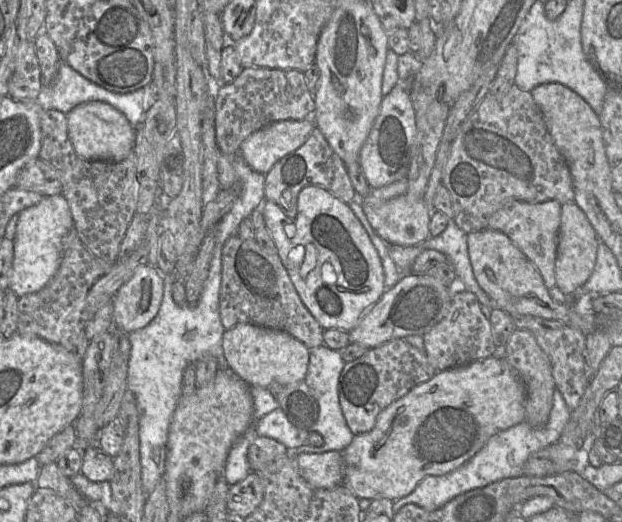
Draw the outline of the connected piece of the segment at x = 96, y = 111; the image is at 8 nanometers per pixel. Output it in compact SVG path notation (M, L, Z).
M101 101L78 105L67 114L68 135L76 153L87 160L121 162L134 150L136 130L120 111Z

